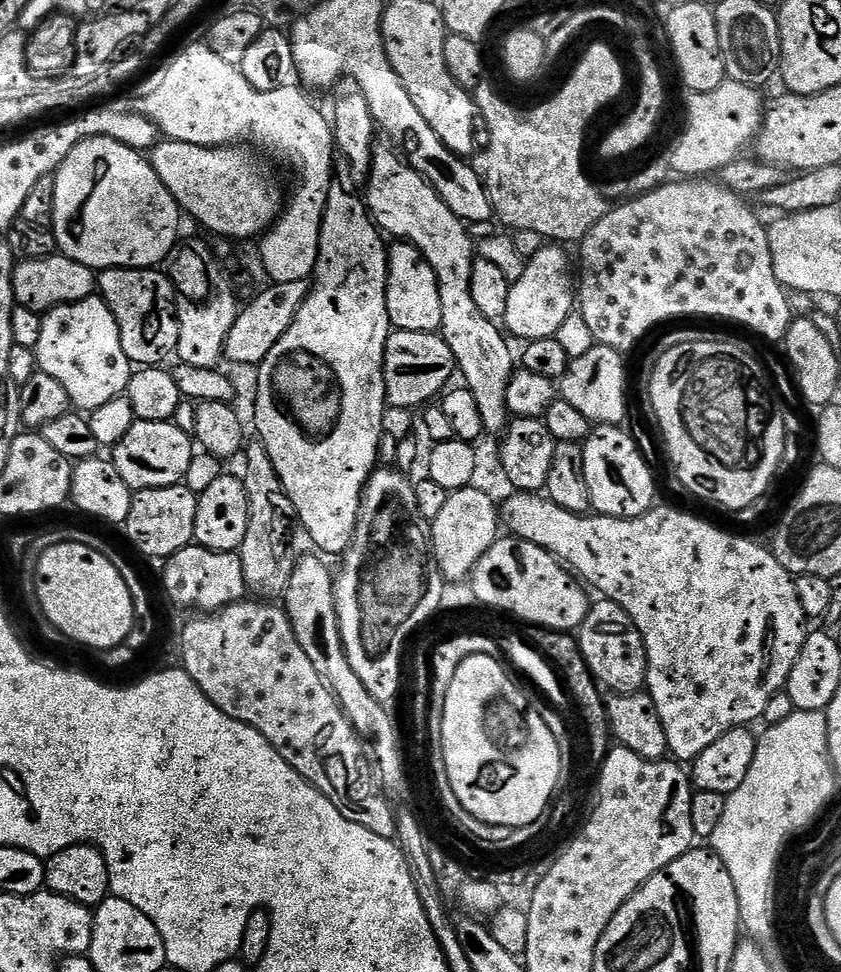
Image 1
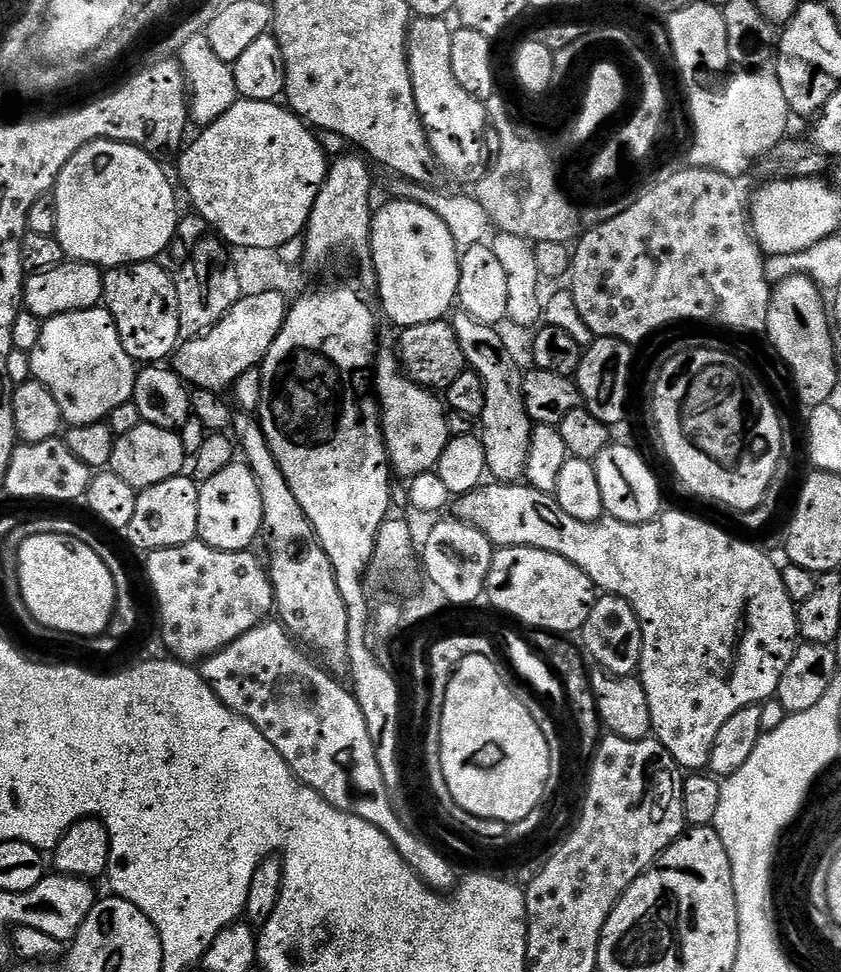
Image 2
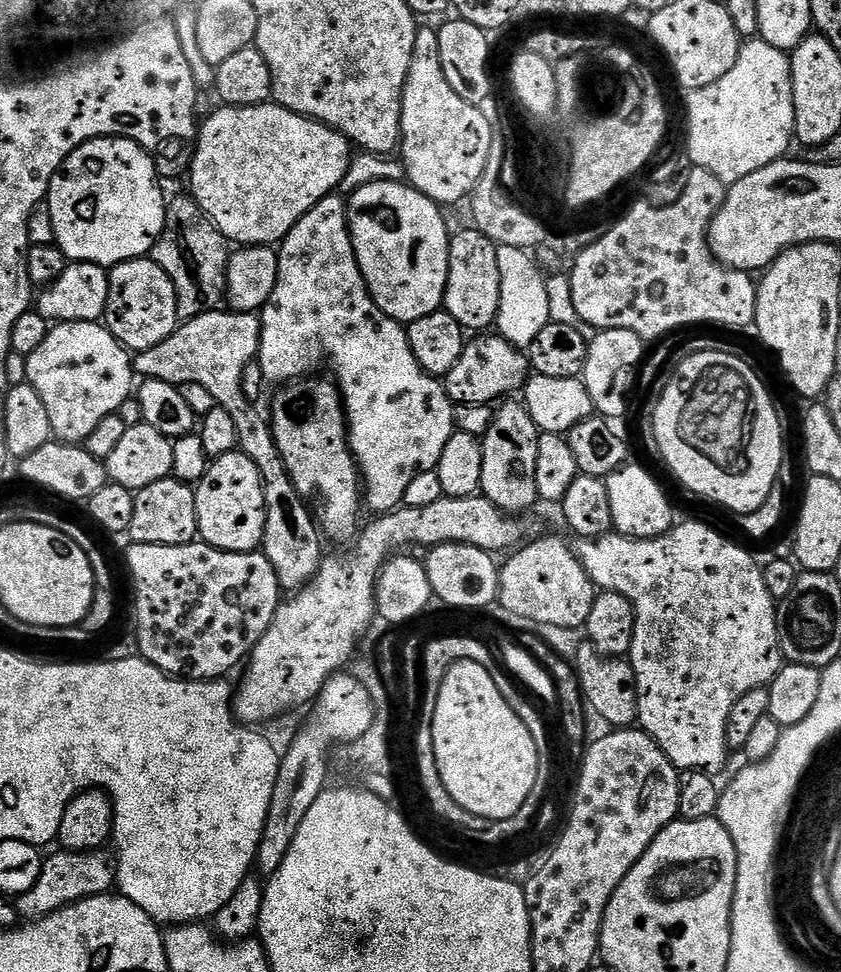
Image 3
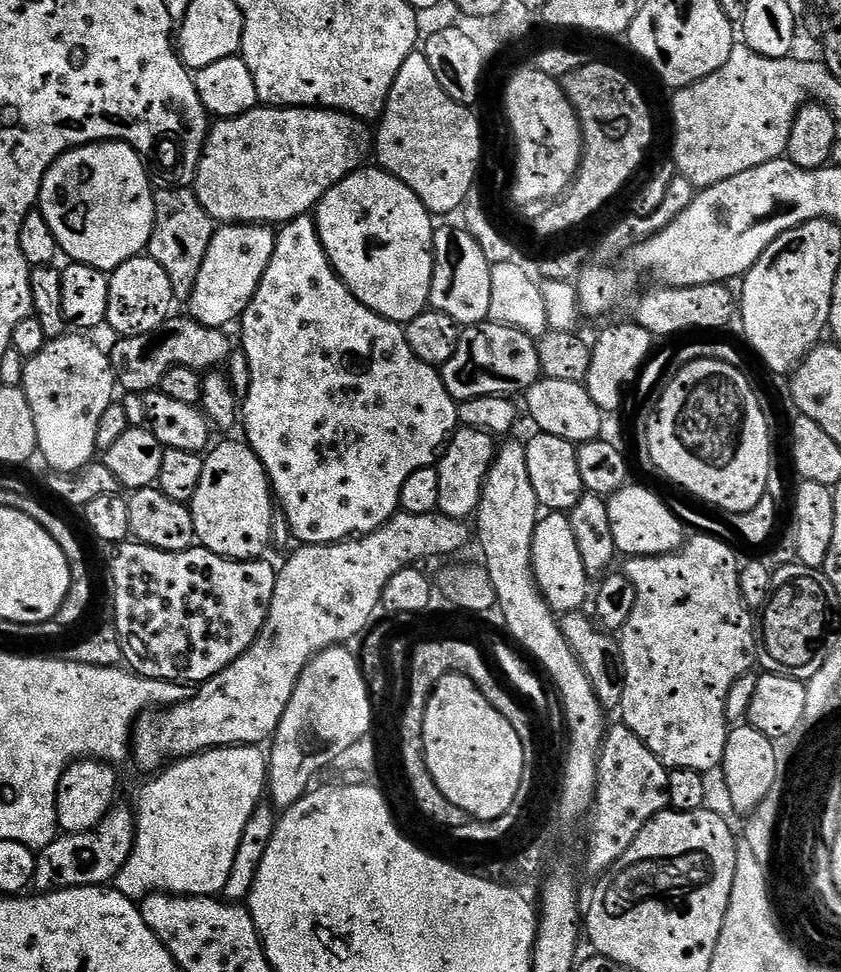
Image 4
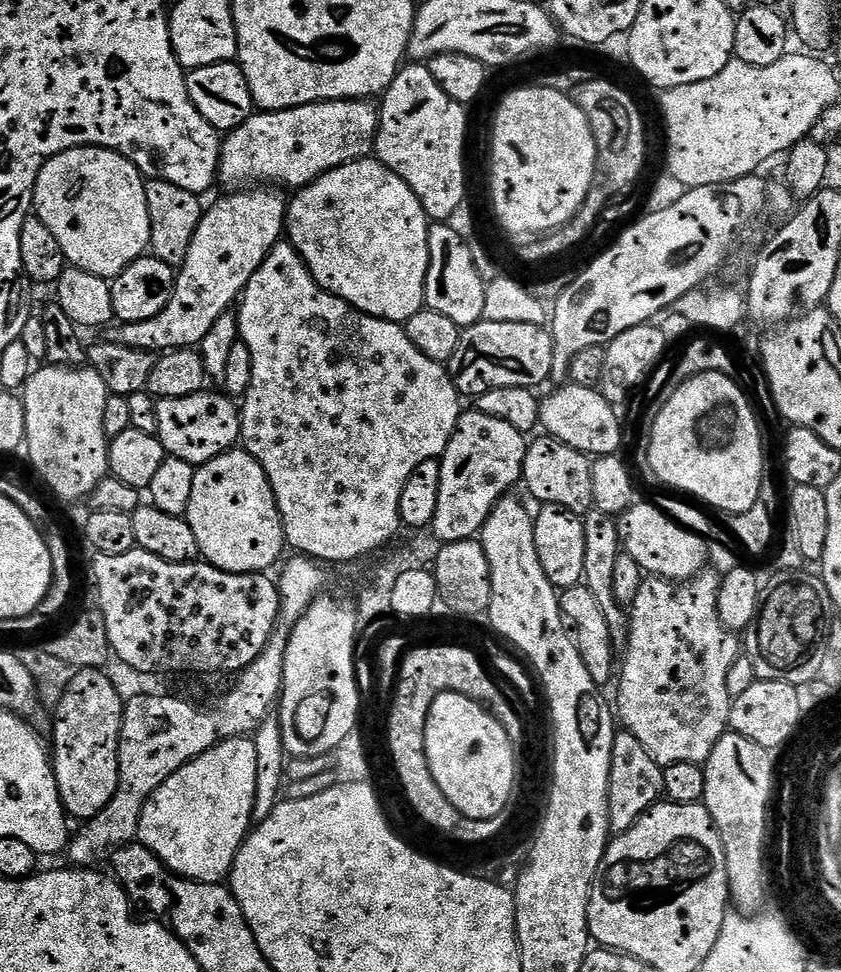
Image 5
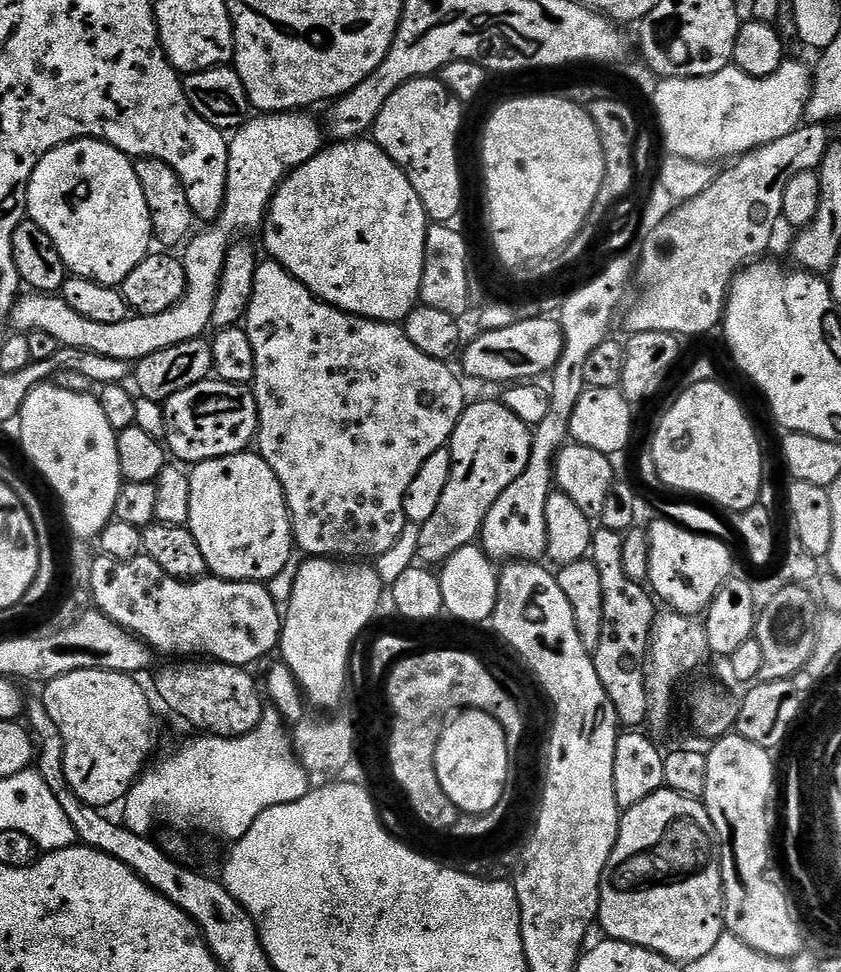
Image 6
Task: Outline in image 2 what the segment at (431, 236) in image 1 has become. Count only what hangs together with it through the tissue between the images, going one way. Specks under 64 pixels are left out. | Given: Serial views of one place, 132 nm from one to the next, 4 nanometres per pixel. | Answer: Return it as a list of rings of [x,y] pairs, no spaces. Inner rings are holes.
[[[457,311],[450,323],[456,332],[456,341],[464,355],[465,365],[475,372],[480,385],[484,387],[484,405],[482,414],[478,417],[478,435],[486,456],[487,475],[502,484],[523,481],[526,454],[530,448],[530,434],[534,425],[524,409],[522,371],[510,356],[510,351],[502,346],[493,325],[474,322],[474,318],[462,311]]]

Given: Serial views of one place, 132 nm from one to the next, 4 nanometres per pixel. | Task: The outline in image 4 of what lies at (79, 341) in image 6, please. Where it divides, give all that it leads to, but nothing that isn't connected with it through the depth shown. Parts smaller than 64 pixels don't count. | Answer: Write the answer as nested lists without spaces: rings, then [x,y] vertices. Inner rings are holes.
[[[226,224],[217,227],[210,238],[210,250],[206,250],[206,258],[202,258],[198,282],[186,301],[187,315],[207,328],[224,330],[229,327],[227,324],[235,325],[254,298],[262,282],[262,274],[266,274],[266,266],[270,266],[270,258],[274,258],[275,245],[276,232],[262,224]]]

